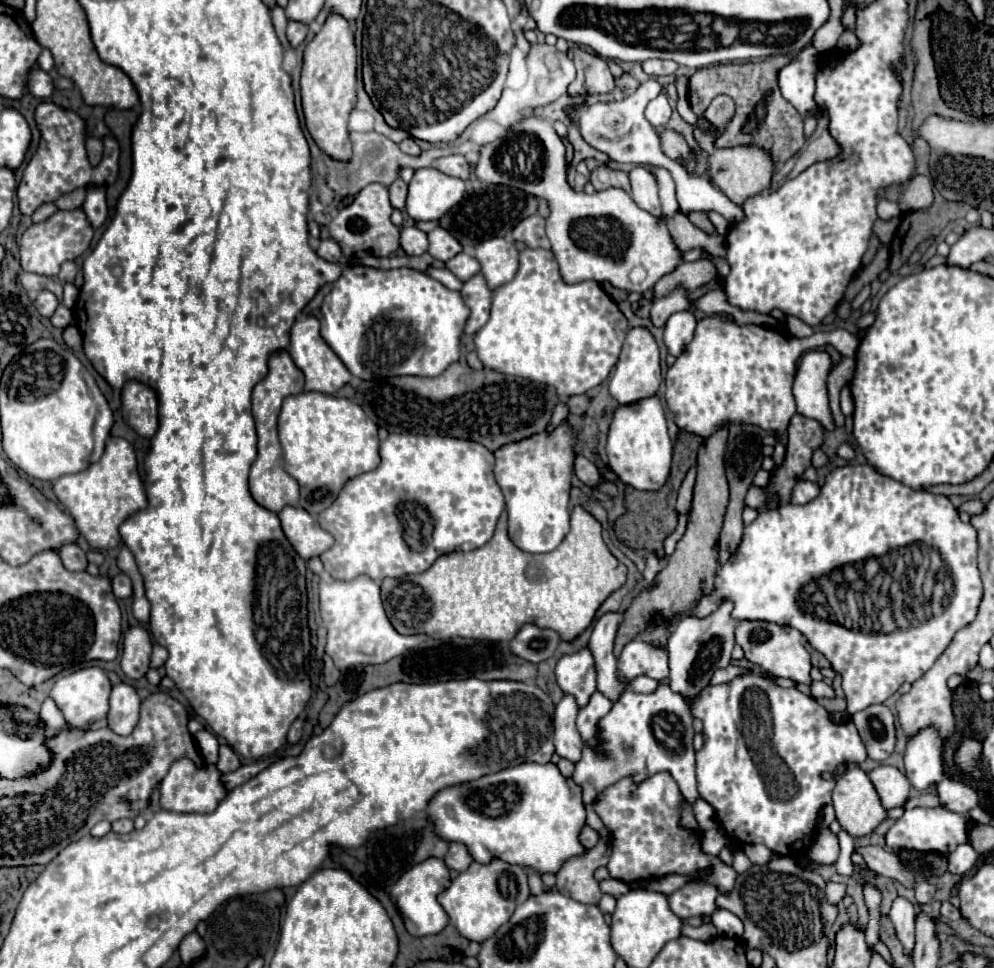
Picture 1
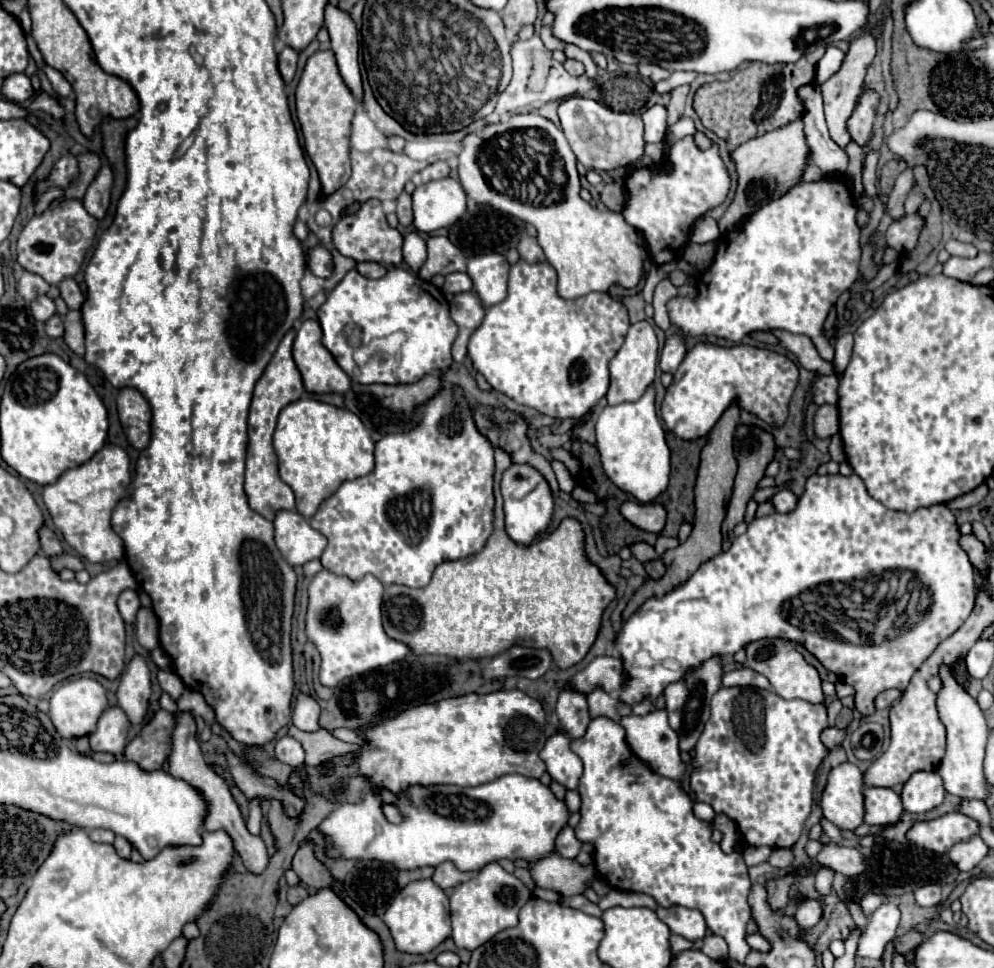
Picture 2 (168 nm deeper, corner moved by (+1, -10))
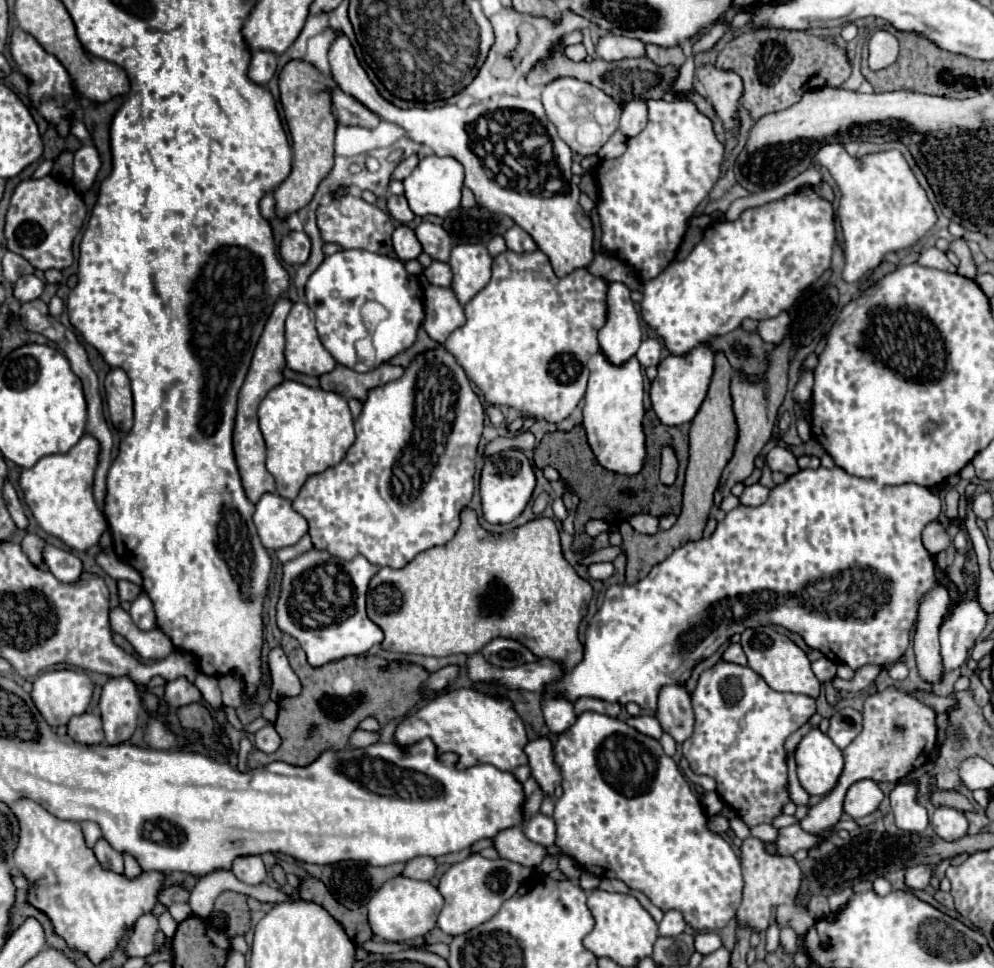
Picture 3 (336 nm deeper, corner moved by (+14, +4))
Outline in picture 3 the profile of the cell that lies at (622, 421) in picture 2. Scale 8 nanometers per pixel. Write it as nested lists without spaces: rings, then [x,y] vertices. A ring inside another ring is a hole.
[[[602,350],[590,358],[590,380],[584,396],[584,422],[588,442],[594,450],[598,462],[618,474],[638,474],[646,456],[644,446],[644,388],[642,388],[642,366],[636,358],[630,358],[626,364],[614,366],[602,356]]]

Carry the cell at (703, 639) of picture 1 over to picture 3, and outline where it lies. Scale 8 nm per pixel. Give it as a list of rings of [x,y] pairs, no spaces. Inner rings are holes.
[[[664,686],[658,696],[658,720],[678,744],[690,738],[694,728],[694,712],[686,686]]]

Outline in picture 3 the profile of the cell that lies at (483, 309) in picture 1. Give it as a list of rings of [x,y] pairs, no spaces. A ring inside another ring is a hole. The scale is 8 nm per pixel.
[[[430,286],[426,290],[426,320],[424,330],[428,336],[444,344],[444,340],[464,324],[464,308],[450,288]]]

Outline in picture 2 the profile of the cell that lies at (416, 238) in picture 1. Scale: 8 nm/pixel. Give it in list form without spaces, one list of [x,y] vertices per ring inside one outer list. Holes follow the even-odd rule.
[[[409,232],[405,236],[405,242],[403,242],[403,258],[407,262],[407,266],[417,272],[423,262],[427,260],[427,246],[425,246],[425,240],[417,234],[417,232]]]

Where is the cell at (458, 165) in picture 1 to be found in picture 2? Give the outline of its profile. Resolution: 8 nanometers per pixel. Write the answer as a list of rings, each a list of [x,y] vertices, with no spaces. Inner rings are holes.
[[[433,162],[433,164],[429,164],[429,166],[421,172],[421,178],[423,178],[423,182],[431,182],[431,180],[447,178],[449,172],[451,172],[451,168],[449,168],[447,162]]]

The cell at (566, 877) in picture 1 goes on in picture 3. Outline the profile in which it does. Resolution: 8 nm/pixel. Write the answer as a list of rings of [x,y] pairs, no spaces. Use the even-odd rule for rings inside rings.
[[[520,826],[498,832],[498,836],[494,836],[494,848],[498,850],[500,858],[506,858],[506,860],[518,862],[522,866],[530,866],[530,868],[538,866],[542,862],[542,858],[546,856],[546,848],[530,842],[524,836]]]

